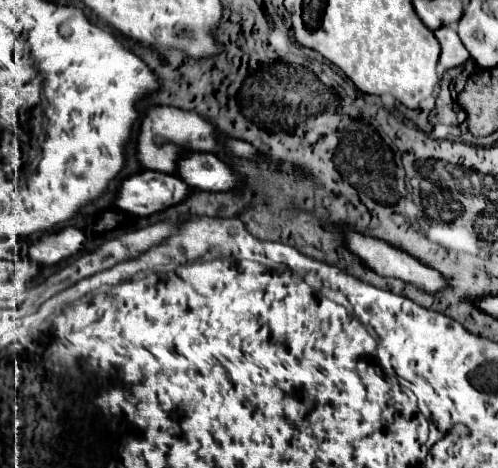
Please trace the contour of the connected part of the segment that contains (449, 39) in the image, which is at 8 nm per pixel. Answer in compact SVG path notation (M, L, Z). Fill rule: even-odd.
M440 27L440 29L434 31L434 35L436 35L436 39L438 39L440 47L442 47L440 67L444 67L444 69L458 67L458 65L462 65L464 61L470 59L470 53L462 45L462 41L456 35L454 27Z

